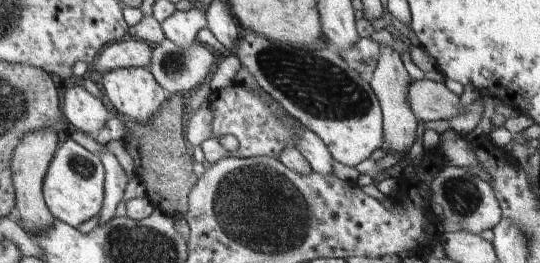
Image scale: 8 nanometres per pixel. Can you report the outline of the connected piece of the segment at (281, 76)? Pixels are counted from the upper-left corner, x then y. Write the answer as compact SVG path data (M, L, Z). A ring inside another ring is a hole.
M246 30L241 35L235 54L241 66L247 67L257 80L258 85L269 96L294 117L301 125L312 130L325 143L331 156L337 162L347 166L357 166L359 162L369 158L371 152L382 148L384 141L382 110L371 88L359 73L352 69L335 50L321 46L314 47L291 46L290 43L270 40L260 33Z

